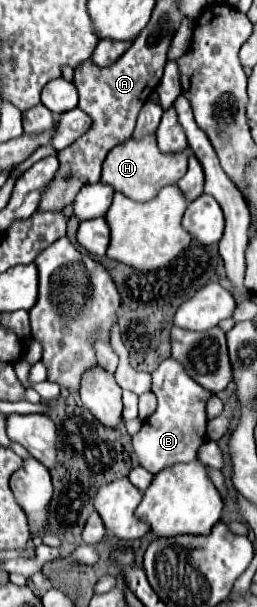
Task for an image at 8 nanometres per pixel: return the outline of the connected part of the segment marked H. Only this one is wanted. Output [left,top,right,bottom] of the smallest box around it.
[102,133,192,201]

